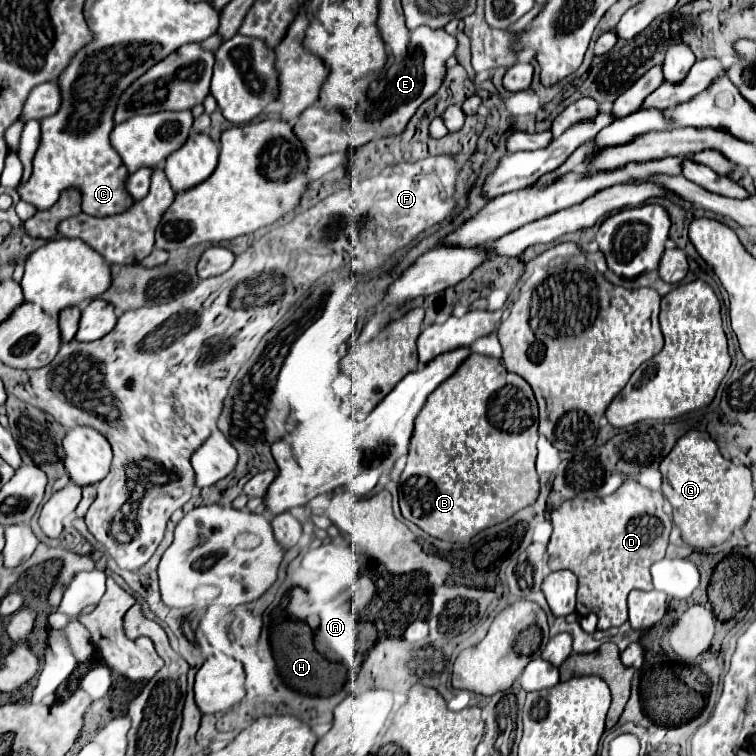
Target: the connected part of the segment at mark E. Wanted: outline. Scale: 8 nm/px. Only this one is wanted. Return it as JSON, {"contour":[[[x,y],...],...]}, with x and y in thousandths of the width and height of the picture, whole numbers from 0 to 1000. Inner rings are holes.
{"contour":[[[556,34],[542,42],[542,61],[532,82],[511,87],[503,101],[492,106],[484,122],[484,132],[468,146],[466,153],[455,153],[455,148],[444,143],[423,143],[423,138],[415,138],[397,151],[394,161],[389,164],[389,175],[402,188],[405,201],[410,206],[460,201],[463,196],[476,196],[511,177],[524,180],[534,175],[550,146],[582,119],[590,101],[590,79],[601,74],[603,63],[603,48],[593,45],[590,40],[571,40],[566,34]]]}

